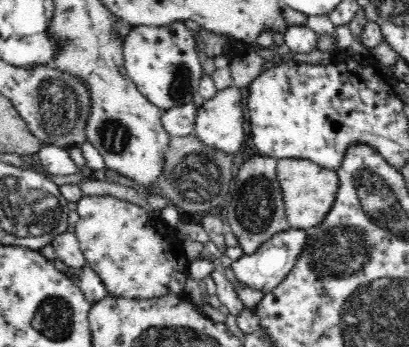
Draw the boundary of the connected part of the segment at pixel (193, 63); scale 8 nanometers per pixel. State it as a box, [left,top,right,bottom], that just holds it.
[123,22,203,111]

